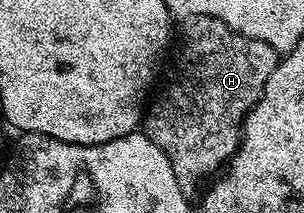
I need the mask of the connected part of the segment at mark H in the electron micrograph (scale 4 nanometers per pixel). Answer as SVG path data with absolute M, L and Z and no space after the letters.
M197 16L185 24L188 25L180 36L176 57L168 68L168 81L157 94L156 101L149 108L147 105L142 128L154 142L154 146L158 146L162 154L170 158L170 166L181 188L185 193L192 194L199 180L207 181L215 177L236 155L240 147L244 118L260 101L266 82L276 69L278 54L266 42L258 42L254 38L238 34L218 18Z

